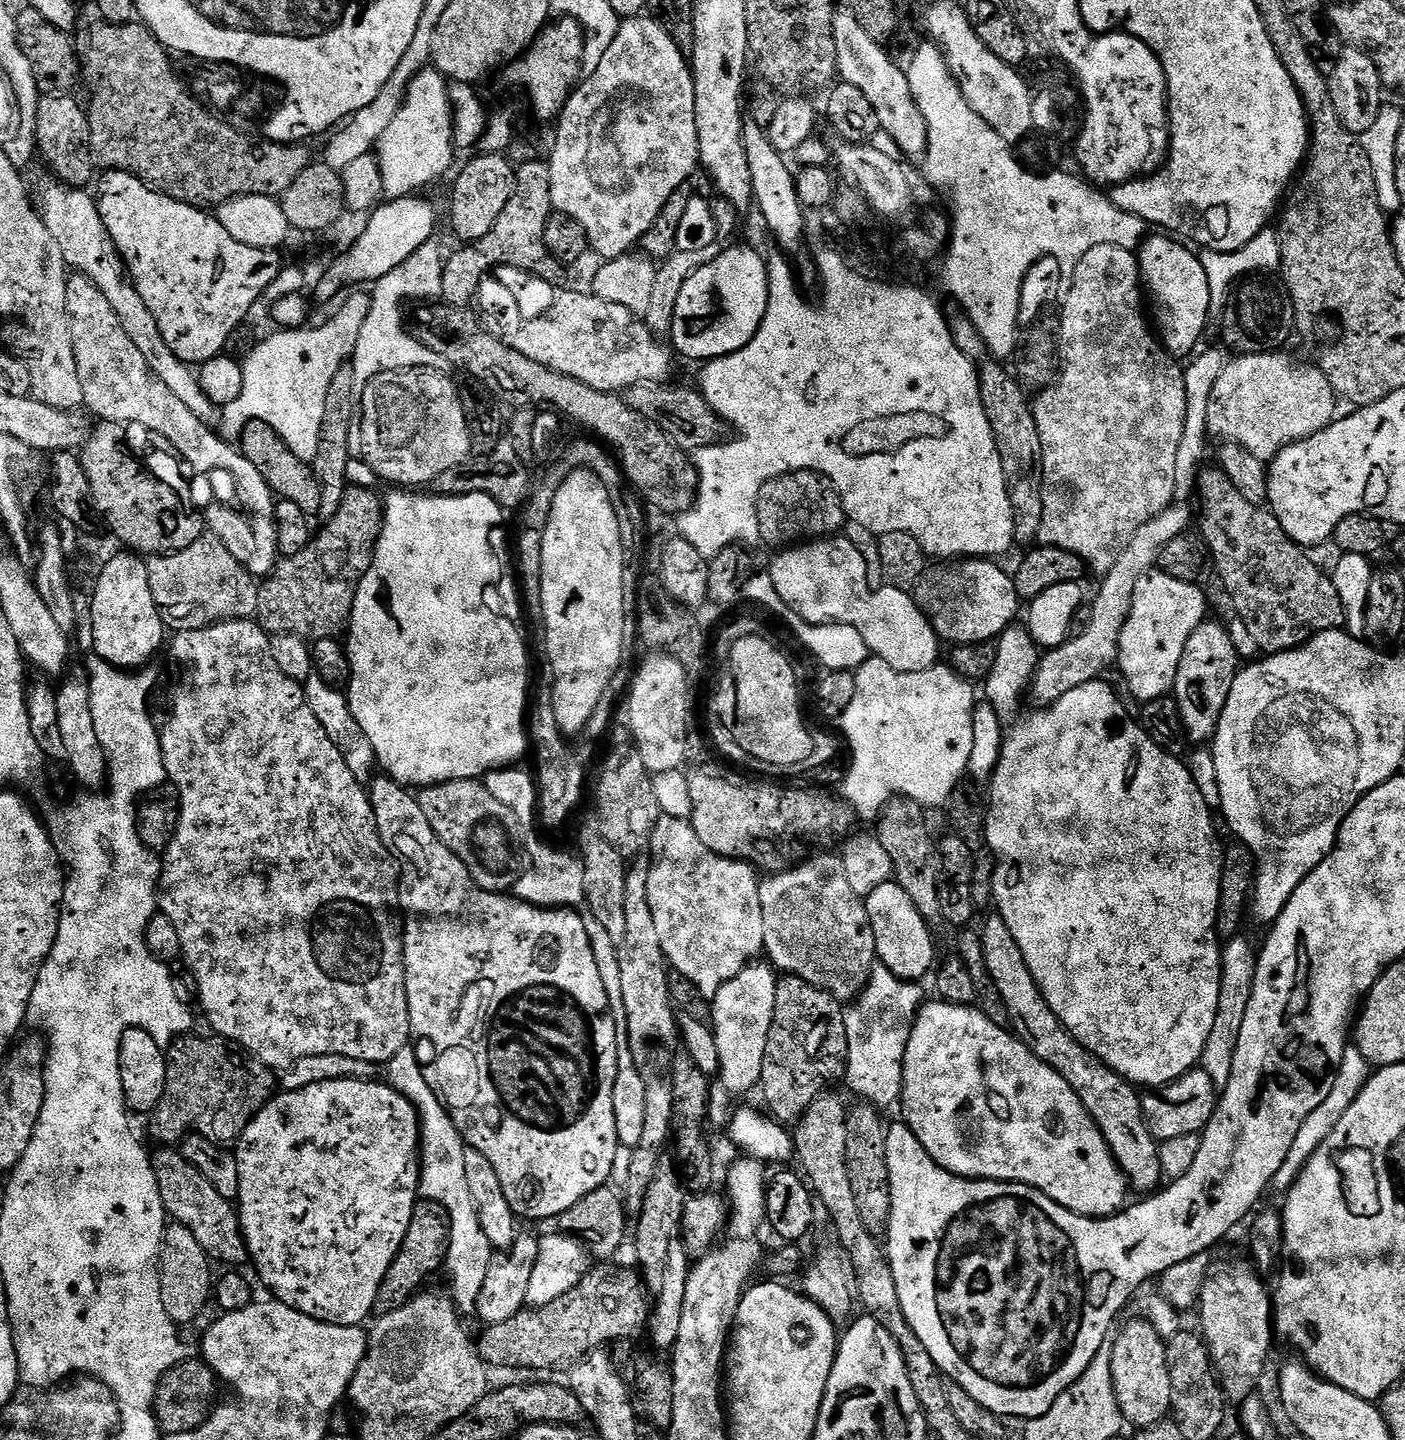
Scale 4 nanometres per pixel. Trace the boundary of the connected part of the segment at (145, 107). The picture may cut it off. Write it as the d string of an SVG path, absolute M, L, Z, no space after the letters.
M96 22L93 28L89 27L87 29L87 33L88 42L82 52L82 80L85 85L88 83L89 100L88 104L86 100L86 111L88 113L92 158L97 169L110 172L125 172L134 178L138 178L143 184L147 184L148 187L156 192L160 192L163 196L173 196L178 202L189 204L195 208L215 210L221 204L230 202L239 196L270 196L279 198L284 195L286 190L290 190L290 182L294 182L294 178L298 178L298 174L302 174L302 170L306 170L308 165L313 163L314 156L307 152L307 147L298 144L276 144L273 140L267 138L257 139L258 142L255 144L246 133L239 132L236 129L239 127L235 123L229 122L223 115L213 111L211 107L205 106L203 103L200 105L192 97L191 90L180 81L179 74L172 69L173 57L168 49L164 47L162 41L144 23L106 24Z

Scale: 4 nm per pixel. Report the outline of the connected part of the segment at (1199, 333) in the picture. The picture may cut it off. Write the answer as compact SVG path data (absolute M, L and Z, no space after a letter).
M1168 234L1156 235L1160 236L1149 235L1138 249L1140 279L1150 300L1160 307L1154 324L1164 348L1171 356L1191 357L1201 347L1200 339L1208 328L1208 316L1213 315L1210 282L1206 282L1206 270L1199 255L1195 251L1192 253L1187 243Z

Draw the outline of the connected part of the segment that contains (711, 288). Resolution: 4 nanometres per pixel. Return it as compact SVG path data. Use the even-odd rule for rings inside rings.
M726 247L714 262L706 262L702 270L686 278L678 306L674 306L671 347L699 362L734 354L758 334L767 305L768 266L765 257L760 257L752 248Z

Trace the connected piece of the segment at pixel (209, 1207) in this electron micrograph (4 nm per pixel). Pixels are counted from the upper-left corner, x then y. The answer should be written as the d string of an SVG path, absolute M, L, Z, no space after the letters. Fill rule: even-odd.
M172 1146L161 1147L159 1151L152 1156L152 1169L158 1178L158 1194L162 1194L165 1213L194 1234L209 1261L217 1265L240 1264L243 1260L245 1263L249 1259L248 1247L244 1245L240 1218L233 1201L222 1198L222 1194L218 1194L218 1190L214 1190L214 1186L186 1162L183 1151Z

